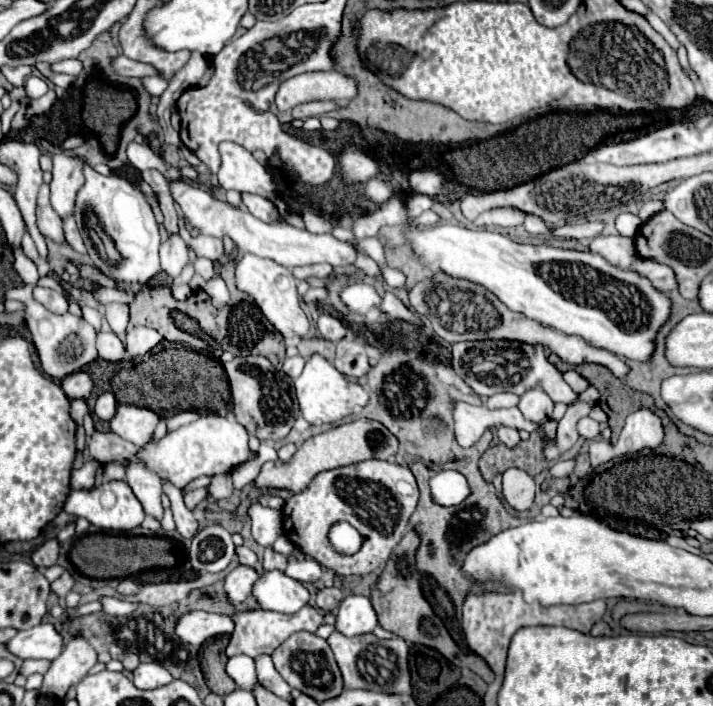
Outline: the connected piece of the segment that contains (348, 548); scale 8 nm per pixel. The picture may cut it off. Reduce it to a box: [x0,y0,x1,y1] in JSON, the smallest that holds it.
[330,523,362,555]

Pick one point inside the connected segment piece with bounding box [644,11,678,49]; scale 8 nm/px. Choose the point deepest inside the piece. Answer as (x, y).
(653, 19)

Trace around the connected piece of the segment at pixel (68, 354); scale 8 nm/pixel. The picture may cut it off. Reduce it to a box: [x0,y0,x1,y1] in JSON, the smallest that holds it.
[6,251,98,379]

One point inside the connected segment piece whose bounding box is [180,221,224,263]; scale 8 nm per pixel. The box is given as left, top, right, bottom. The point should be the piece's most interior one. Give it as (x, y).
(210, 247)

